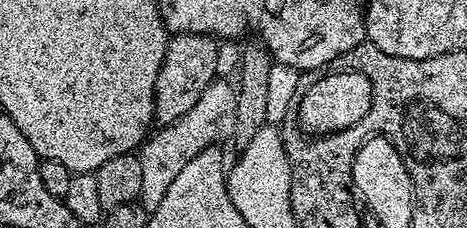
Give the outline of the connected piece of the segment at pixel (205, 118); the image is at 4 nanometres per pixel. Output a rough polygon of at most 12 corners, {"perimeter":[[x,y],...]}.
{"perimeter":[[237,41],[196,106],[141,145],[138,200],[152,210],[196,154],[231,127]]}

